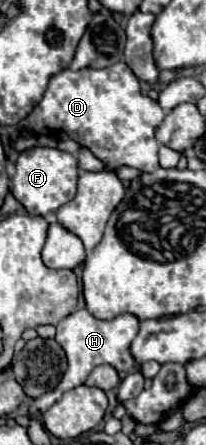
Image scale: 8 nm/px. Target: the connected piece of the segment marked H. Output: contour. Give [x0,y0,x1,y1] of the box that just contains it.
[28,310,138,416]

